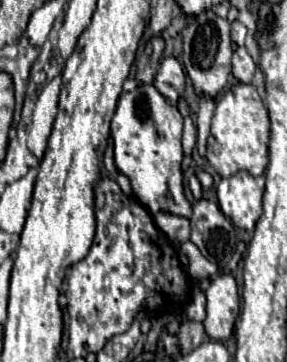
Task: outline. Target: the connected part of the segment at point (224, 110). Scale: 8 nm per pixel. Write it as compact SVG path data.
M237 84L225 92L215 106L211 136L207 140L207 160L219 176L229 178L239 170L247 170L253 176L261 176L269 164L269 114L263 98L253 84Z

